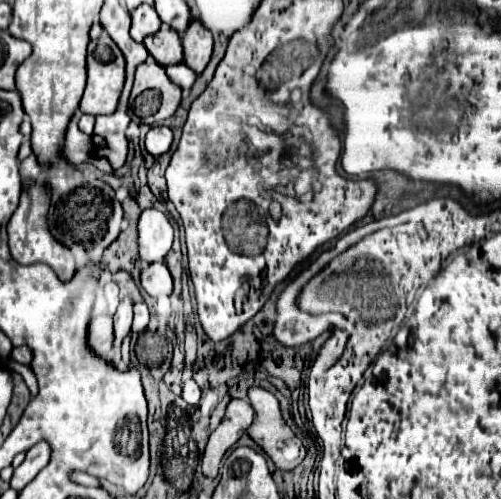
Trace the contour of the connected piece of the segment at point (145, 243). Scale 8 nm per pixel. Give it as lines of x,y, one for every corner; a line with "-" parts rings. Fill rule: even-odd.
143,209
137,223
137,247
143,263
161,261
173,243
173,227
165,213

